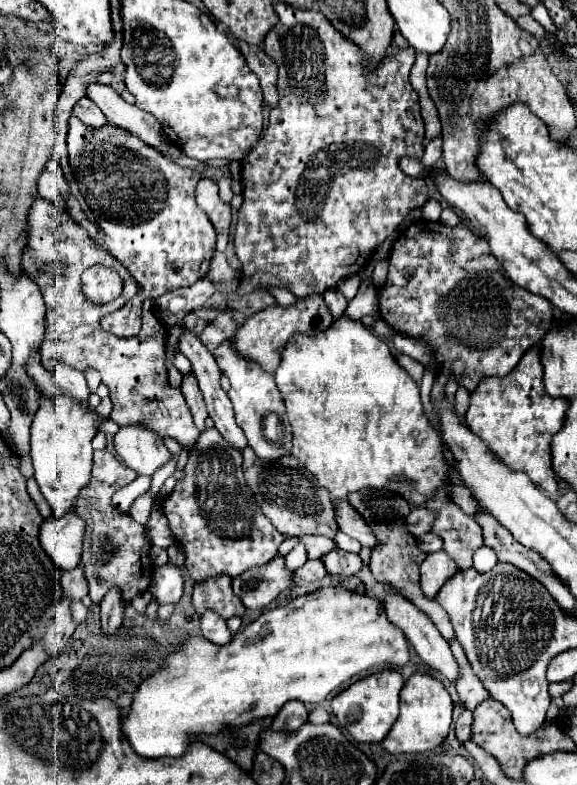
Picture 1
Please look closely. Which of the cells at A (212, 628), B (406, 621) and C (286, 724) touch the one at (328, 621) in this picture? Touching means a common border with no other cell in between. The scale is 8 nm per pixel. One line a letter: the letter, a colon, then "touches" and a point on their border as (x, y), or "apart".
A: touches (214, 642)
B: touches (394, 623)
C: touches (290, 701)

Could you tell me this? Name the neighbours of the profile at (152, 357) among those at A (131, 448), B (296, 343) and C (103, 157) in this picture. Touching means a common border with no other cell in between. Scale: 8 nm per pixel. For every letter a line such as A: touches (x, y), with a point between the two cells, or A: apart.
A: touches (145, 425)
B: apart
C: touches (123, 265)

